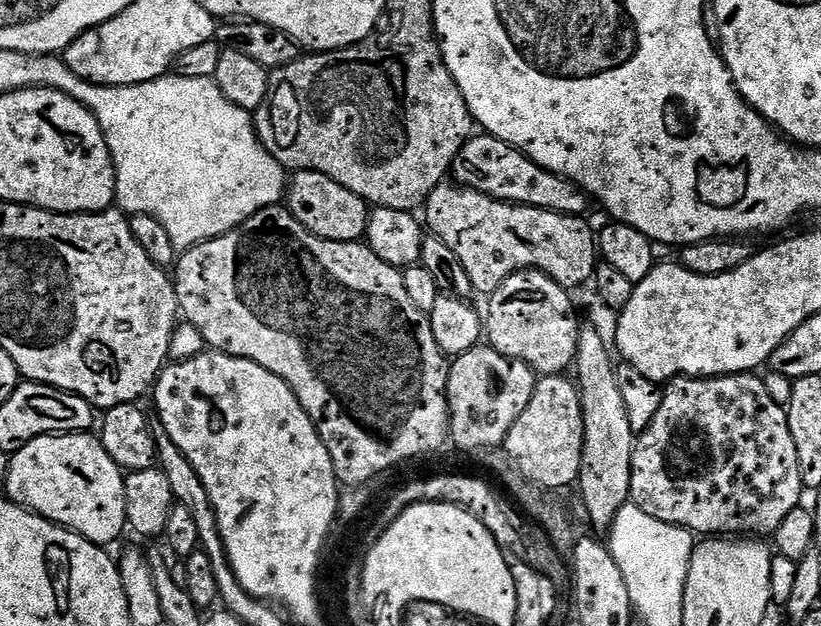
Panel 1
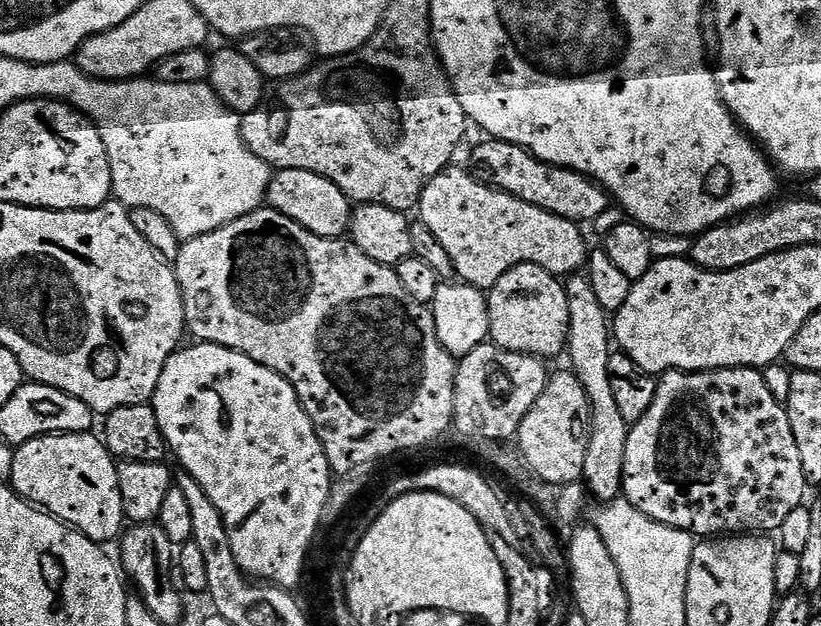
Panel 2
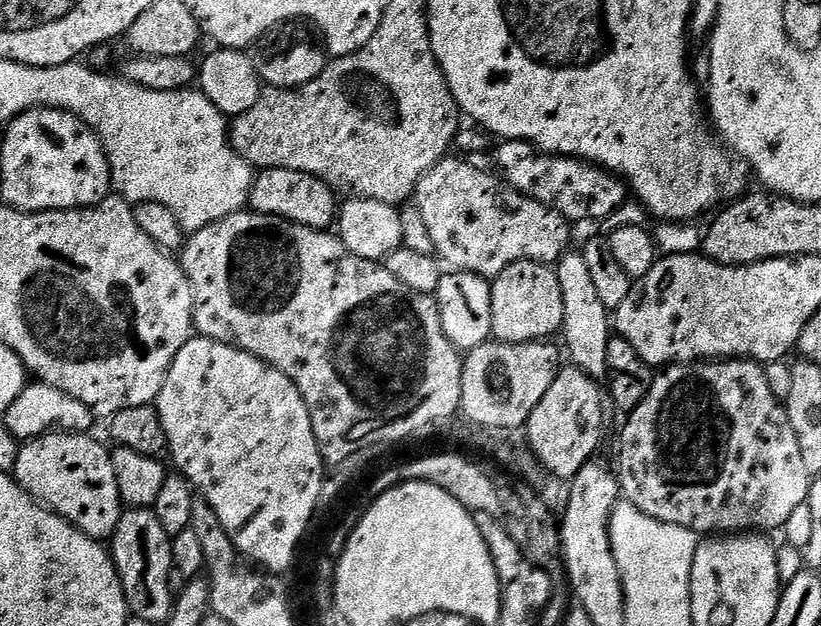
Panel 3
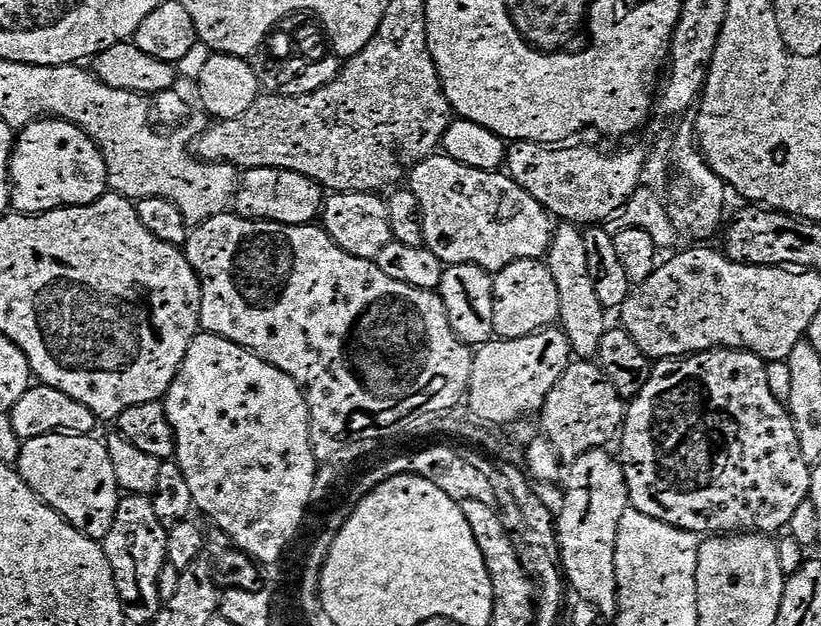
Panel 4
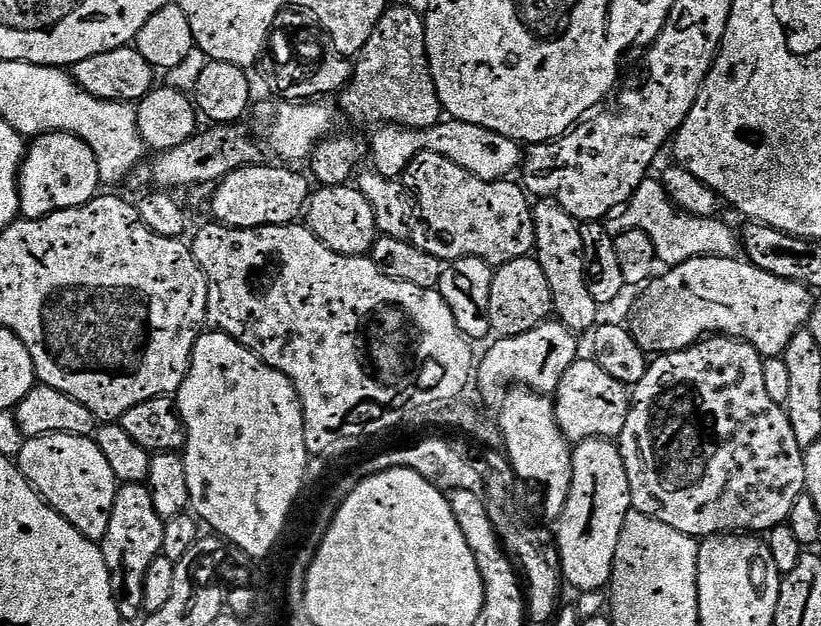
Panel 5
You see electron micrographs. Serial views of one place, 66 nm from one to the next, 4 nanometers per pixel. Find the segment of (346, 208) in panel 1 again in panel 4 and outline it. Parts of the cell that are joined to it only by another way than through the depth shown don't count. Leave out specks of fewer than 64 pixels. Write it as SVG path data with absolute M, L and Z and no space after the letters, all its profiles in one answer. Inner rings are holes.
M250 168L239 177L236 185L234 212L245 220L302 226L313 223L321 215L325 199L325 189L318 182L306 178L306 174L281 168Z

